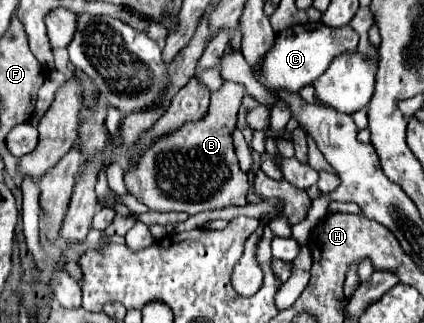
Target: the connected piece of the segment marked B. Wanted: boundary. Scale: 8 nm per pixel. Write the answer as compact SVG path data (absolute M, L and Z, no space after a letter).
M224 82L220 90L212 92L208 114L200 122L188 122L188 124L180 126L178 130L154 140L140 154L140 158L132 162L132 166L124 174L124 184L126 184L128 194L136 196L136 200L146 204L150 210L156 210L156 212L176 210L176 212L188 212L190 216L198 214L198 212L226 208L226 206L244 206L250 184L248 184L246 172L242 172L242 168L238 164L238 158L236 158L234 146L232 146L232 130L236 130L238 108L240 108L242 96L244 96L242 86L238 86L234 82Z

